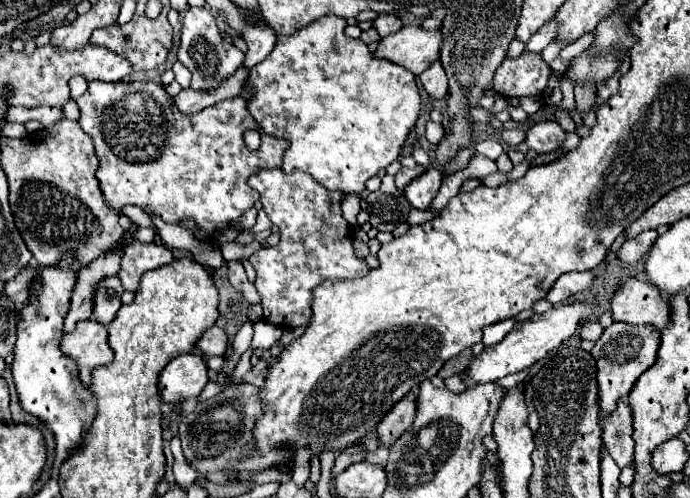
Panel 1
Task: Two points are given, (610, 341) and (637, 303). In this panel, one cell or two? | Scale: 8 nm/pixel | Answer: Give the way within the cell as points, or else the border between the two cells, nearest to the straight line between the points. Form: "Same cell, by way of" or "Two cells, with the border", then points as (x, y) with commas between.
Two cells, with the border (614, 322), (624, 322), (635, 326), (653, 325), (654, 327), (656, 327), (657, 332), (660, 333)

